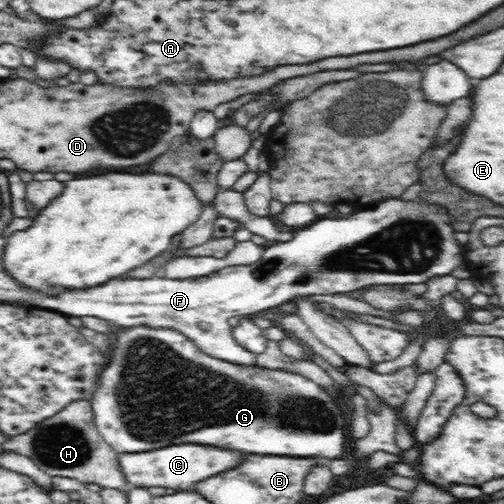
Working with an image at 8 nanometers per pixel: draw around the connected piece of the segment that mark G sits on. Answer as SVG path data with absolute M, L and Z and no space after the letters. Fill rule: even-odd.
M134 325L126 332L116 336L116 348L112 352L112 362L101 370L100 388L97 388L89 400L93 419L100 436L120 454L134 454L144 451L155 451L175 444L204 444L216 445L224 449L238 449L239 452L256 453L258 455L286 455L296 458L322 456L322 458L340 458L346 452L346 438L344 438L344 420L340 410L334 406L332 398L326 396L326 389L302 375L280 369L269 369L254 365L241 366L214 358L202 352L189 338L175 329L148 328L147 325Z

